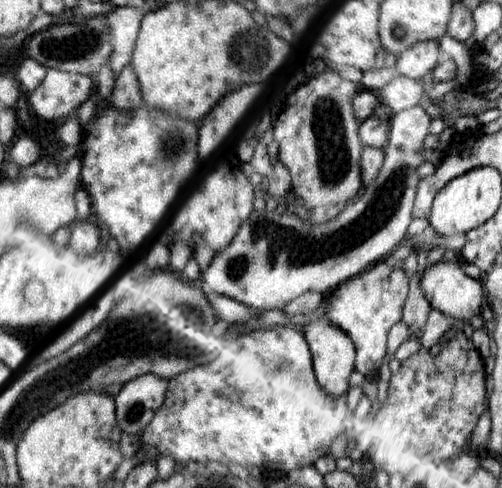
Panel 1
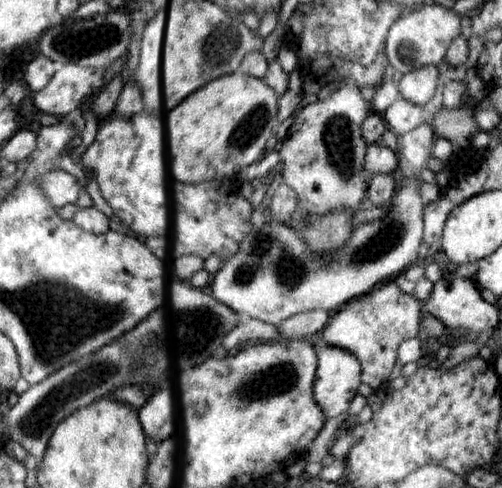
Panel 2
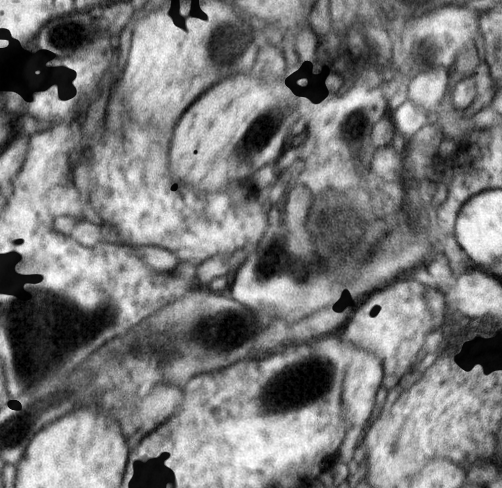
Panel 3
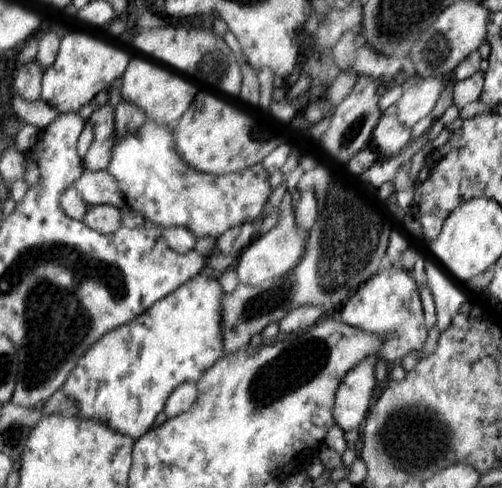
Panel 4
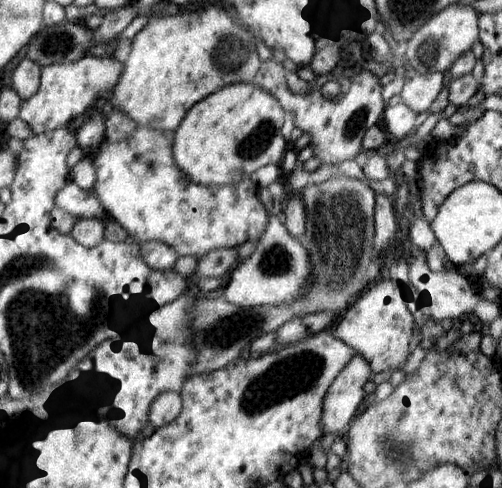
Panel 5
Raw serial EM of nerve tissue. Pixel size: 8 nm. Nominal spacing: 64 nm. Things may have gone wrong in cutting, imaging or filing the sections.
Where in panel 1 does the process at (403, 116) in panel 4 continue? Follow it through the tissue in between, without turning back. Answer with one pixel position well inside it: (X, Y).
(415, 65)

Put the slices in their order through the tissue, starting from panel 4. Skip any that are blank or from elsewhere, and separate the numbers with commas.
4, 5, 3, 2, 1

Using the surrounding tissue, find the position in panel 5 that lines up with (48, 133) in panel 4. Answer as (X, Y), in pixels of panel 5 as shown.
(38, 150)

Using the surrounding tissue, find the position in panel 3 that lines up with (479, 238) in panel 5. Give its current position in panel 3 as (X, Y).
(501, 243)

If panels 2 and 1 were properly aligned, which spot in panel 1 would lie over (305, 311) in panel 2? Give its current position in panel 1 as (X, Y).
(296, 296)

